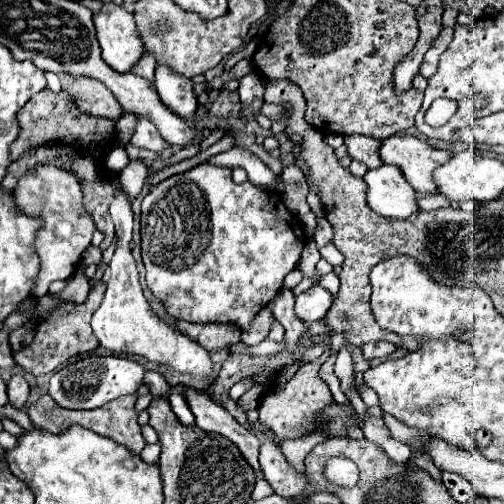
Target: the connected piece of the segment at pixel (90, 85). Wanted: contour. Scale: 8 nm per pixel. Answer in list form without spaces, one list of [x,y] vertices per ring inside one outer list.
[[[61,74],[61,86],[69,96],[73,96],[75,104],[91,116],[119,118],[123,114],[115,96],[103,84],[91,80],[89,76]]]

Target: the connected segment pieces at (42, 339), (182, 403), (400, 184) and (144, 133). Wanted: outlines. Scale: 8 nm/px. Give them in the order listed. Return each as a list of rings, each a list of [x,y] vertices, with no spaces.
[[[99,282],[97,286],[91,288],[87,300],[82,304],[69,302],[61,306],[59,316],[51,316],[49,320],[41,322],[37,326],[37,334],[33,338],[33,352],[35,352],[35,376],[41,374],[49,374],[53,372],[57,366],[61,366],[63,362],[67,362],[69,358],[81,354],[81,352],[93,352],[97,350],[99,342],[95,340],[95,334],[91,330],[91,316],[95,314],[95,308],[99,308],[101,300],[105,294],[105,284]]]
[[[179,392],[171,394],[169,396],[169,402],[173,406],[173,412],[179,416],[179,422],[183,422],[187,426],[193,426],[195,424],[195,416],[191,416],[191,408],[189,408],[187,398],[183,394],[179,394]]]
[[[383,164],[363,176],[367,182],[367,202],[381,216],[409,218],[417,212],[415,190],[401,174],[393,164]]]
[[[137,116],[137,126],[135,126],[135,134],[131,136],[131,144],[153,152],[161,152],[167,146],[167,142],[159,136],[155,124],[151,124],[145,116]]]

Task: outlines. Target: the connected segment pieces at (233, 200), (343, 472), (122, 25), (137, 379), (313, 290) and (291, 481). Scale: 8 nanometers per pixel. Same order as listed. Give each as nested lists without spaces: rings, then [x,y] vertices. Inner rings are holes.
[[[207,162],[183,174],[175,174],[163,180],[163,184],[151,186],[141,208],[141,236],[147,286],[163,300],[167,312],[175,320],[195,324],[235,324],[241,330],[247,330],[257,312],[279,294],[285,276],[297,268],[305,246],[303,224],[285,208],[281,194],[259,190],[249,182],[235,184],[229,168],[219,168]]]
[[[331,458],[325,466],[325,478],[339,486],[353,486],[359,478],[359,470],[347,458]]]
[[[105,2],[93,16],[93,24],[97,30],[97,42],[103,50],[103,60],[117,72],[129,72],[145,52],[133,14],[119,4]]]
[[[87,356],[77,360],[51,376],[49,396],[69,410],[93,410],[119,396],[133,394],[143,384],[145,368],[139,362],[117,356]]]
[[[315,284],[295,298],[295,314],[305,324],[311,324],[311,322],[323,320],[327,316],[331,302],[333,302],[331,292],[325,290],[323,286]]]
[[[273,438],[261,440],[259,462],[265,474],[265,480],[273,486],[279,496],[299,496],[309,494],[309,478],[305,472],[297,472],[285,458],[281,446]]]

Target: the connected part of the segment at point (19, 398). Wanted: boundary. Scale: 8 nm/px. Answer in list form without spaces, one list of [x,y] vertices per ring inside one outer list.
[[[21,374],[11,376],[9,380],[9,402],[15,408],[23,408],[29,398],[29,384]]]

